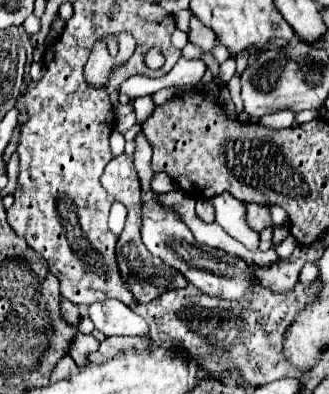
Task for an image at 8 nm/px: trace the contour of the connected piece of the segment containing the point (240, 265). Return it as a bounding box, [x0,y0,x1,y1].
[134,133,254,299]

